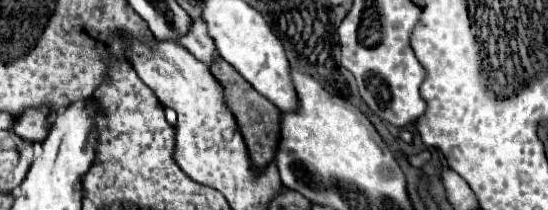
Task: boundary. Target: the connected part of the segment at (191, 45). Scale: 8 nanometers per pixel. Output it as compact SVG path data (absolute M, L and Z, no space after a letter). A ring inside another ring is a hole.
M192 18L192 24L184 36L180 36L180 44L190 50L198 60L204 64L212 62L212 56L216 56L216 46L212 38L208 38L208 32L204 30L204 22L200 18Z

